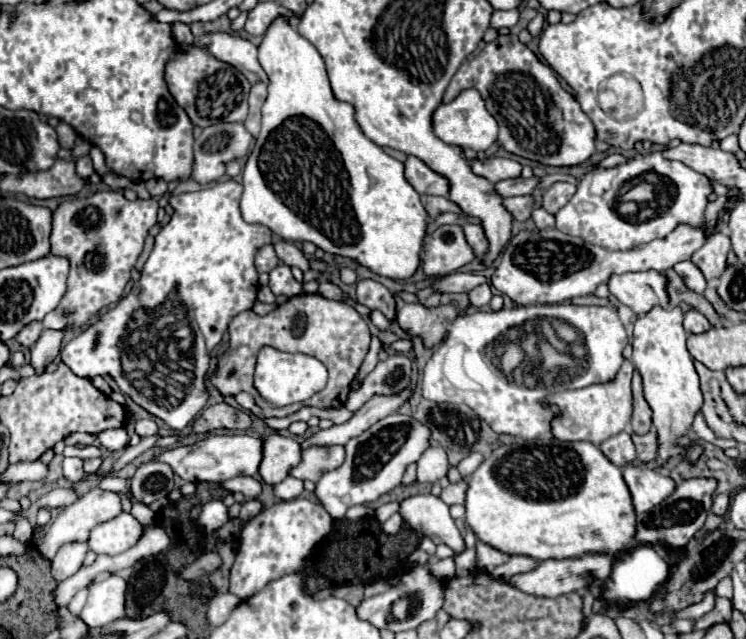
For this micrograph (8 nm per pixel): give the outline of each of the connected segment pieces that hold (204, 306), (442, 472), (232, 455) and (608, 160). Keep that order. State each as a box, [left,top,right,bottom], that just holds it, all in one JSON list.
[[61,179,271,431],[417,447,449,483],[159,435,263,483],[595,153,629,167]]

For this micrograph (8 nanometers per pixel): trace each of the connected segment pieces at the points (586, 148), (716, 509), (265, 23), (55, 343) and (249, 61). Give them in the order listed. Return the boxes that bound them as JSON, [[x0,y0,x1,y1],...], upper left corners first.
[[443,33,595,167],[711,495,729,517],[245,1,299,35],[31,331,65,373],[195,33,267,85]]

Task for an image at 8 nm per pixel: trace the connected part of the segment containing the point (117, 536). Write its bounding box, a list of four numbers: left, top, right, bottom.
[89,513,141,555]

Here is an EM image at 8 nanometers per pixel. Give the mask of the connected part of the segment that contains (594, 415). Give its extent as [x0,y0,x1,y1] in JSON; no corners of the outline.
[547,359,633,443]

